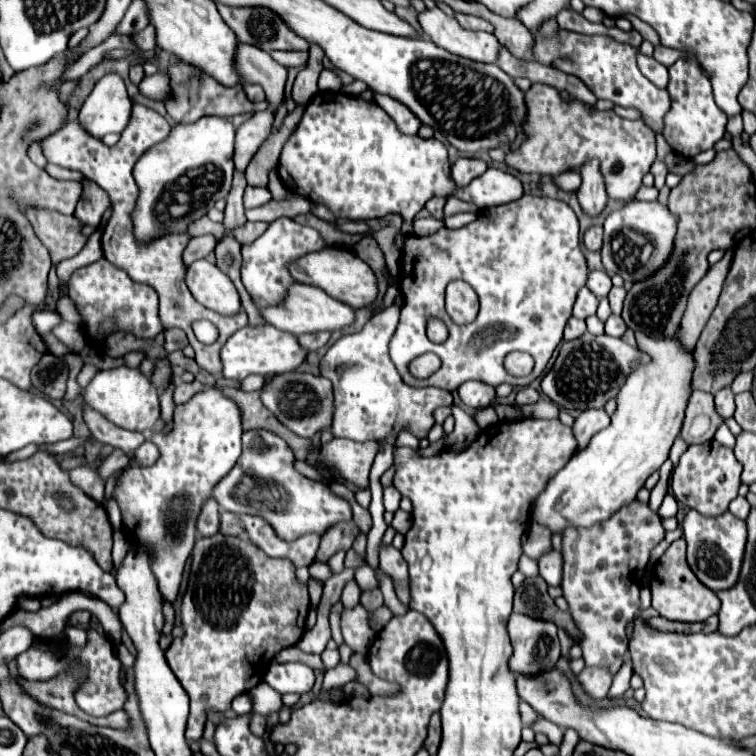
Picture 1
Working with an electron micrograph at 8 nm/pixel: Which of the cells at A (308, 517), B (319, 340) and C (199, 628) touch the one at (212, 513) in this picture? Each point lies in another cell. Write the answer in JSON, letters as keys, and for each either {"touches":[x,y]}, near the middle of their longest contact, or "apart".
{"A":{"touches":[216,502]},"B":"apart","C":{"touches":[207,535]}}

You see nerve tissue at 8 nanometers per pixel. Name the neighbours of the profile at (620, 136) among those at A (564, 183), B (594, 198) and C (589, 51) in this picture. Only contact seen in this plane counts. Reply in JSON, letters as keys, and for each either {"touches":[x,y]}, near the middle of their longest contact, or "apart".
{"A":{"touches":[567,171]},"B":{"touches":[601,171]},"C":{"touches":[647,125]}}

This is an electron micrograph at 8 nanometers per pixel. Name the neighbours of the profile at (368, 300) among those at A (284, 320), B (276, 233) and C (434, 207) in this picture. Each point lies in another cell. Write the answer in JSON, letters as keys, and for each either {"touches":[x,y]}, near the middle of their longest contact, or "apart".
{"A":{"touches":[328,293]},"B":{"touches":[301,258]},"C":"apart"}

